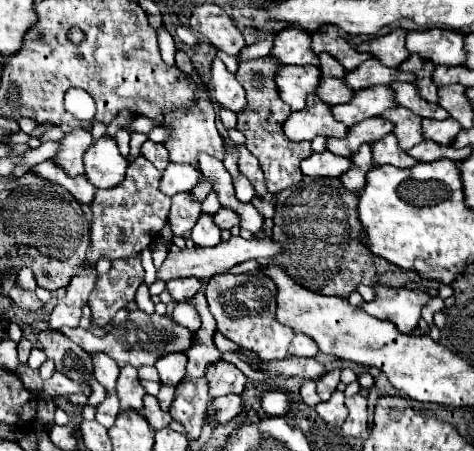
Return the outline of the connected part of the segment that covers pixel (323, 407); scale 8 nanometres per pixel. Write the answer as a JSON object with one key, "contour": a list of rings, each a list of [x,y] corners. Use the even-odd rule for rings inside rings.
{"contour":[[[335,390],[331,394],[331,398],[327,402],[319,402],[315,406],[315,410],[329,426],[341,426],[345,422],[345,418],[347,418],[347,408],[345,408],[343,400],[345,400],[345,394]]]}

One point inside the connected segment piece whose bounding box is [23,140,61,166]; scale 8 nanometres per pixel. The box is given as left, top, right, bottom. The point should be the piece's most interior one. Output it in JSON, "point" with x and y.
{"point":[47,149]}

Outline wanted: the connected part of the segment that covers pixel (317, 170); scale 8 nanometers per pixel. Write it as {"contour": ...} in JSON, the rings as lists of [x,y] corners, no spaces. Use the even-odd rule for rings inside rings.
{"contour":[[[329,150],[313,152],[309,158],[301,162],[301,172],[307,176],[341,176],[349,170],[351,160],[345,156],[337,156]]]}

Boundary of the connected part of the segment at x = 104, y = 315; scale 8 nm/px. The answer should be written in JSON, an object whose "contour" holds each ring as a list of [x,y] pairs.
{"contour":[[[141,254],[131,258],[121,258],[113,262],[107,274],[99,274],[95,290],[89,296],[89,308],[99,326],[105,326],[111,316],[135,300],[137,288],[145,278],[141,266]]]}

